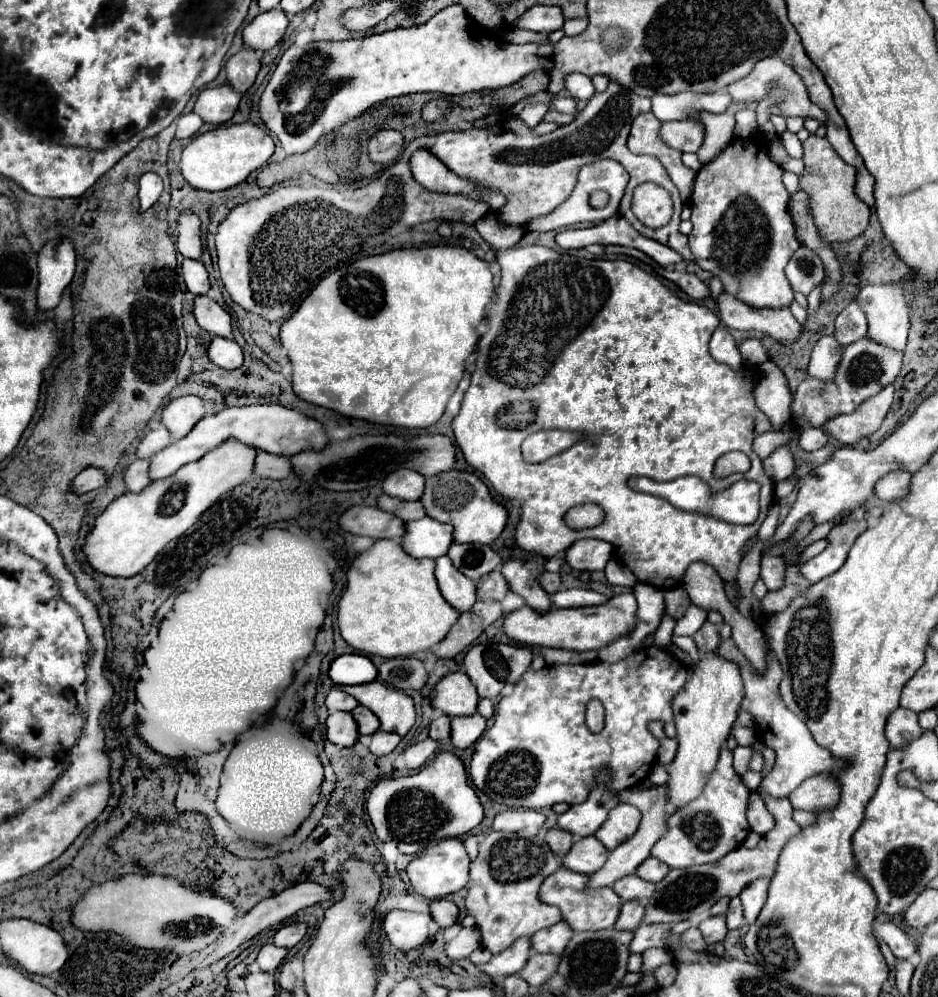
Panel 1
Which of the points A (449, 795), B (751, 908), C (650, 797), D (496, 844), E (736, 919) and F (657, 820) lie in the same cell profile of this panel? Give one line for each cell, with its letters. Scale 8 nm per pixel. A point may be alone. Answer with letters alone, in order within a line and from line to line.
A
B
C F
D
E

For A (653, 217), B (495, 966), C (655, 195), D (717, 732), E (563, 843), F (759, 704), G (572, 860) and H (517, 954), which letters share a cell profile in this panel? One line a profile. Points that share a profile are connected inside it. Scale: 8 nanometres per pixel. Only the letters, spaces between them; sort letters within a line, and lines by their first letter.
A C
B H
D
E
F
G

